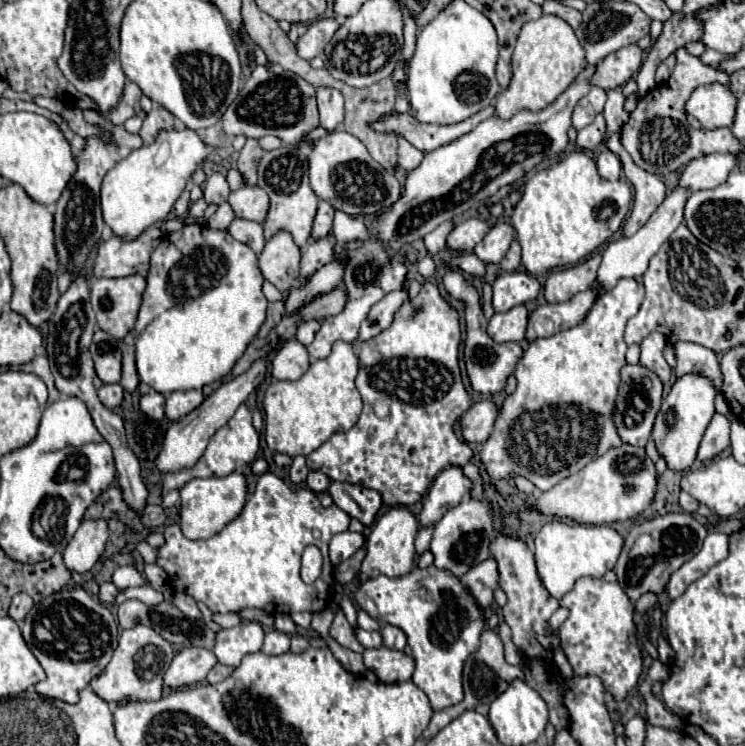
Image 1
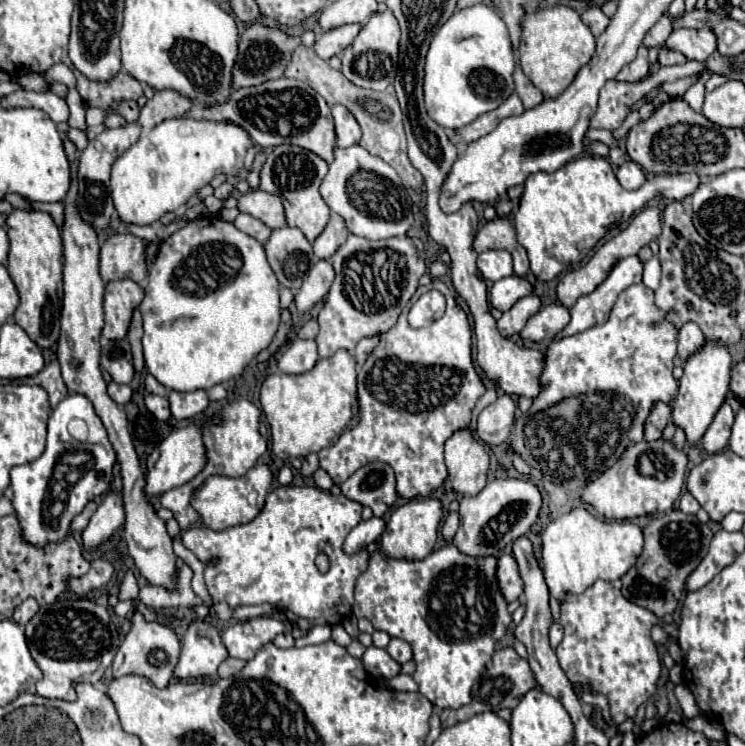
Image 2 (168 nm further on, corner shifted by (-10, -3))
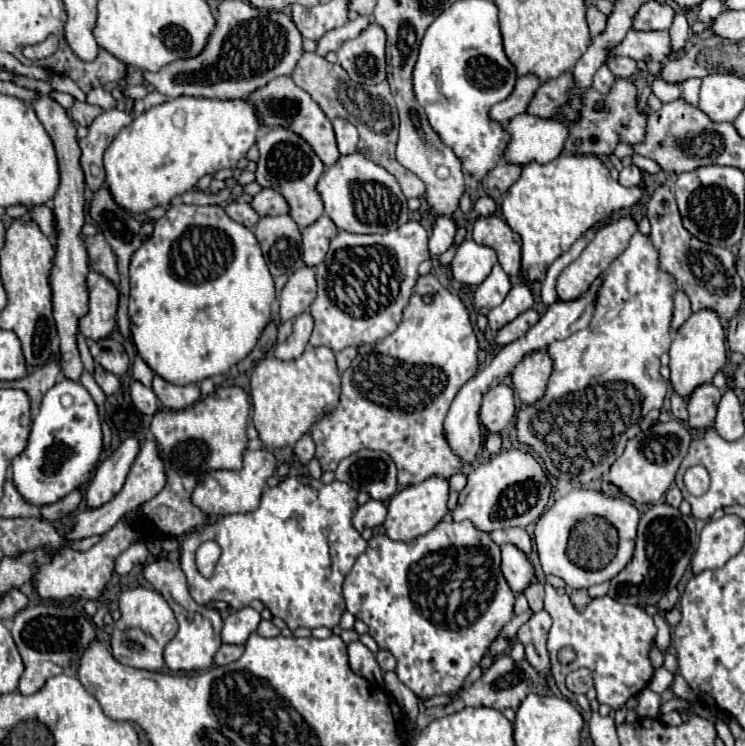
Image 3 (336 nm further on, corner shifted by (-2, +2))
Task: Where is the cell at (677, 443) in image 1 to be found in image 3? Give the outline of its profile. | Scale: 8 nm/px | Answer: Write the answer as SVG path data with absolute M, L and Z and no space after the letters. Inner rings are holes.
M698 310L692 312L690 318L678 328L672 346L670 346L670 382L672 388L688 398L692 390L704 382L712 382L714 374L722 370L726 364L726 334L722 322L714 310Z

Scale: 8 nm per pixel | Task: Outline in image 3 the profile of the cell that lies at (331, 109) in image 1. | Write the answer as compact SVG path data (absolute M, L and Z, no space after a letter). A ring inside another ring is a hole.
M336 118L336 120L332 120L332 126L336 132L340 154L354 154L356 144L358 144L358 130L354 128L354 124L350 124L342 118Z

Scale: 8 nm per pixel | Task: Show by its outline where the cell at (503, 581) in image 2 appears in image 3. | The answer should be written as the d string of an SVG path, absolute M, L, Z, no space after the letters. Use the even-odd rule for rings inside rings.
M502 544L500 548L502 548L502 572L504 572L504 578L510 584L512 592L520 594L536 580L534 566L526 558L526 554L522 554L522 550L518 550L516 546Z

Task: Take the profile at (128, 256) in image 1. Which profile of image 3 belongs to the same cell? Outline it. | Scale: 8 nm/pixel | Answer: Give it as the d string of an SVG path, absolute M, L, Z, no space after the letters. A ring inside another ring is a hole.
M100 232L96 236L86 236L84 246L88 252L88 268L106 276L118 288L120 278L118 278L118 270L116 270L116 256L114 256L110 244L106 242L106 238Z

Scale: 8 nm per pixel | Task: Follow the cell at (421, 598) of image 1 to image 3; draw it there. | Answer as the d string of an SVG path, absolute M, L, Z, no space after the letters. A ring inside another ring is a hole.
M442 520L438 526L434 526L434 530L426 532L426 534L422 534L422 536L410 540L410 542L394 542L384 532L378 532L376 536L372 536L368 540L366 552L362 552L356 558L356 564L346 574L344 584L342 584L342 592L344 592L344 600L346 600L346 610L350 614L354 614L358 620L362 620L370 628L370 636L378 642L378 646L388 650L396 658L396 674L398 674L400 682L404 686L408 686L420 698L432 698L432 696L440 696L440 694L448 694L448 692L458 692L462 688L464 678L480 662L480 658L488 650L490 642L498 636L498 632L504 628L504 624L508 624L512 620L512 616L514 616L514 600L516 600L514 592L510 590L510 586L506 582L506 578L502 578L500 546L492 542L490 534L478 530L472 522L466 522L466 520L462 520L462 522Z

